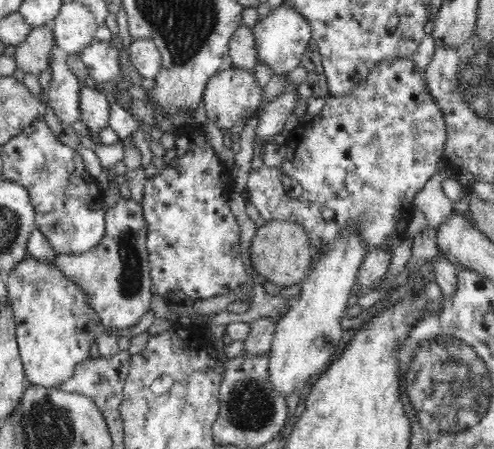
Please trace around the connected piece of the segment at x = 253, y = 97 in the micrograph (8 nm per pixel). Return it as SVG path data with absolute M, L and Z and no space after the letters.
M234 68L219 71L210 78L204 91L203 101L206 109L206 119L213 121L221 130L244 126L246 121L254 117L257 109L262 107L263 88L258 85L254 69Z

